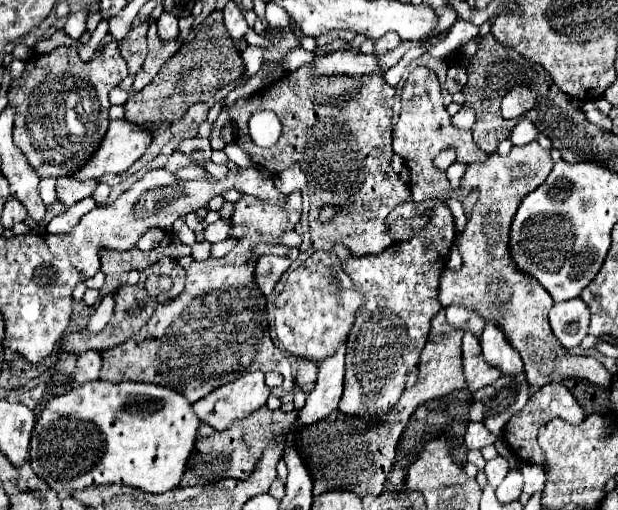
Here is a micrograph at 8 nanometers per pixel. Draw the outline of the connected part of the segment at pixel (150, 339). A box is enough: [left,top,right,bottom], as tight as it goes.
[101,191,301,403]

